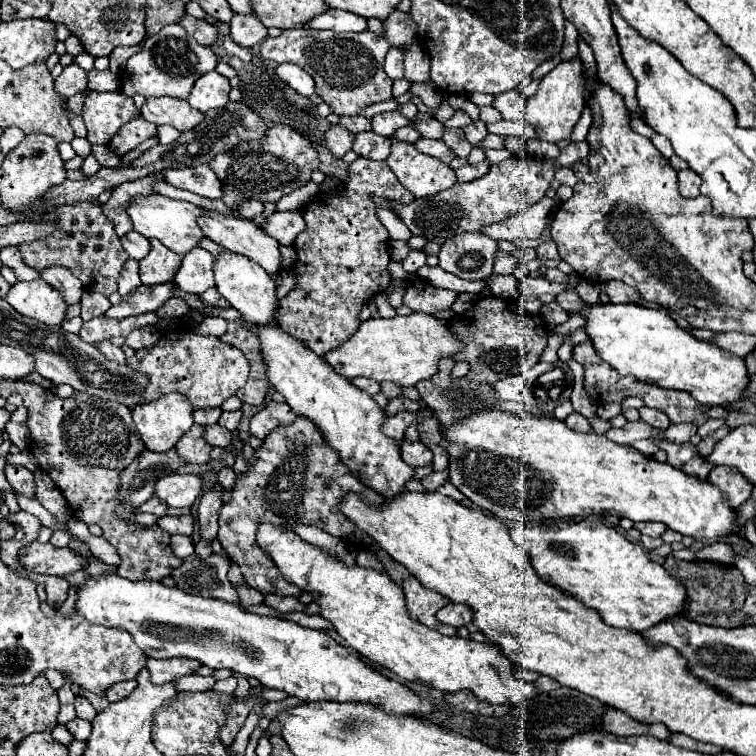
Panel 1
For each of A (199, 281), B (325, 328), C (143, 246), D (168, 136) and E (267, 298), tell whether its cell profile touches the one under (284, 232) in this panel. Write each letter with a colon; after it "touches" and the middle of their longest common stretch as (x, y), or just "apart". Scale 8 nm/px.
A: apart
B: touches (305, 226)
C: apart
D: apart
E: apart

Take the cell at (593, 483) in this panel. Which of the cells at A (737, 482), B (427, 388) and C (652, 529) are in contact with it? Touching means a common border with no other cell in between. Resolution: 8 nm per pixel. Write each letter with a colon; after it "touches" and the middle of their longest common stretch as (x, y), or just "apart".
A: touches (721, 493)
B: touches (468, 416)
C: touches (653, 521)

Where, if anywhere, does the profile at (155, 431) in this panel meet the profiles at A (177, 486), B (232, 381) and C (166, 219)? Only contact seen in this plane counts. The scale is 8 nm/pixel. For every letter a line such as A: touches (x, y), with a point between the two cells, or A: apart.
A: apart
B: touches (171, 392)
C: apart

